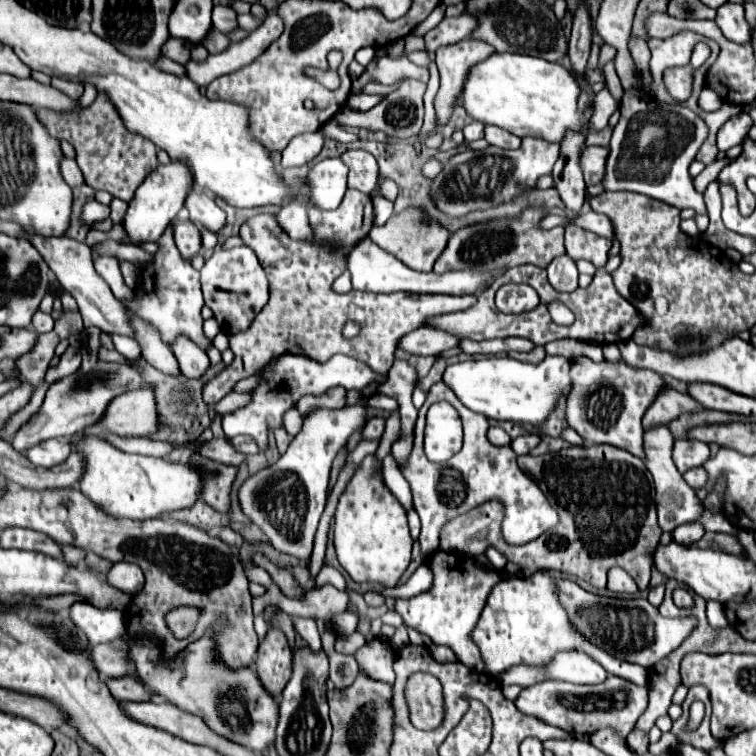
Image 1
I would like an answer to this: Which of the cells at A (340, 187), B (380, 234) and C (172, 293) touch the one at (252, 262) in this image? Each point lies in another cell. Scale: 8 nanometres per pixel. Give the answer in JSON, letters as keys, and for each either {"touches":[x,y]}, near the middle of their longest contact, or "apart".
{"A":"apart","B":"apart","C":{"touches":[201,288]}}

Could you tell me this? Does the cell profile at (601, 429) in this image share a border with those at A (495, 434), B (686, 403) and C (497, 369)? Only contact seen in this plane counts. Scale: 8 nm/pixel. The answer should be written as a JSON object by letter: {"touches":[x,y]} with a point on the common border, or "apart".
{"A":"apart","B":{"touches":[650,405]},"C":{"touches":[571,379]}}

